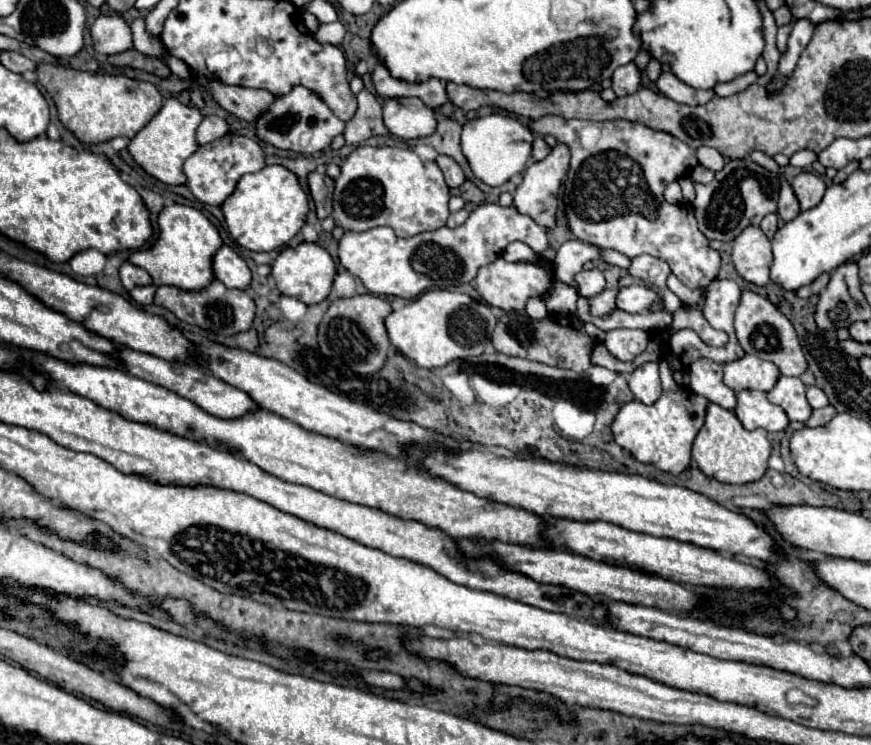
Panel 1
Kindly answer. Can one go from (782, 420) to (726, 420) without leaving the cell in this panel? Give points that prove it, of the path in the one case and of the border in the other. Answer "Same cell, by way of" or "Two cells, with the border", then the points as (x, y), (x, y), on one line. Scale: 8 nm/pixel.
Two cells, with the border (734, 410), (740, 423), (748, 431), (762, 428), (771, 434)

